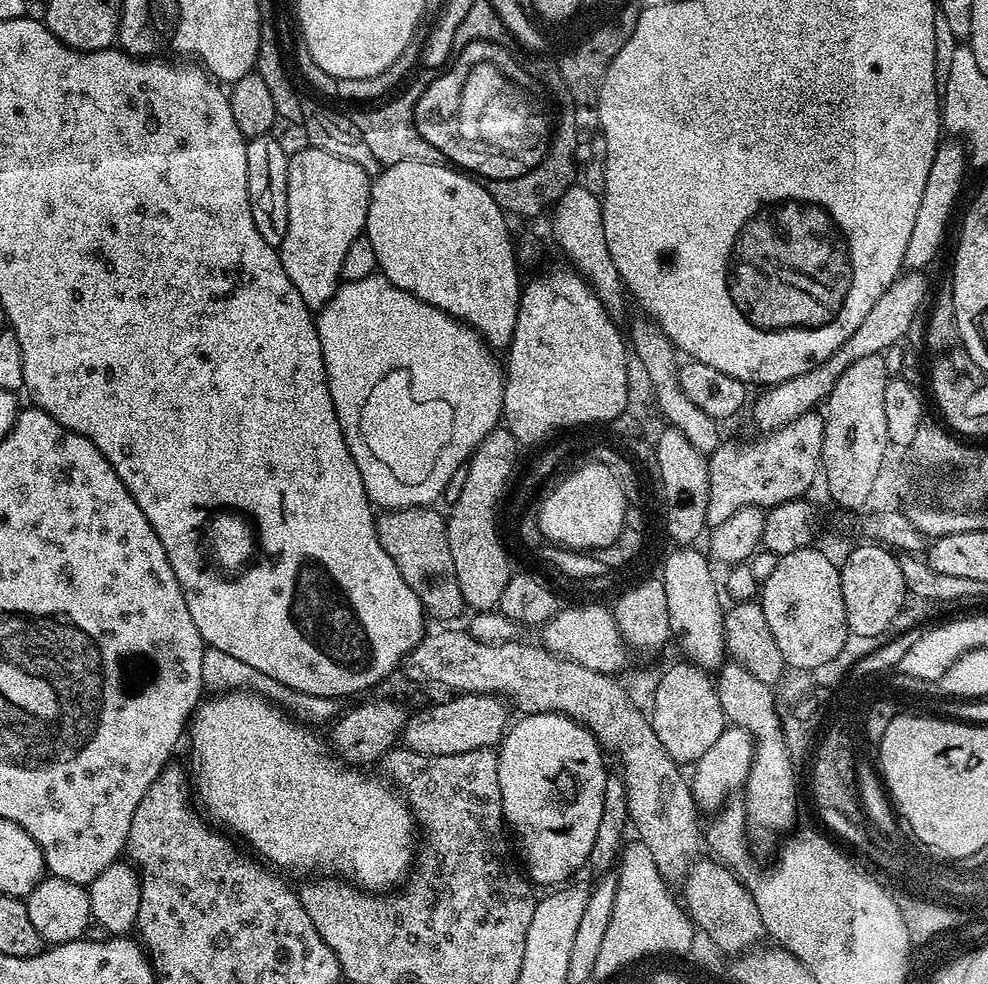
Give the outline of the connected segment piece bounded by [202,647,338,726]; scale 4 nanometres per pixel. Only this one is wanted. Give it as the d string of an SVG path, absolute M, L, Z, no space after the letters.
M205 647L202 654L202 682L205 689L213 693L223 694L225 692L235 692L237 690L251 690L258 696L280 705L293 720L299 720L301 724L317 726L316 724L327 725L335 721L338 716L336 712L337 697L319 696L318 694L306 694L270 678L270 674L262 674L262 670L254 670L254 666L246 666L246 662L241 662L238 658L233 658L231 654L225 654L217 648Z

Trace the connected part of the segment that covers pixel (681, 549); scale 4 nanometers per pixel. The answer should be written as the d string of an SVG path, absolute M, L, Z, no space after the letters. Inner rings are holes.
M676 546L664 560L662 579L666 590L666 610L672 627L671 635L680 643L691 663L705 670L719 669L725 663L724 613L716 597L718 584L712 581L709 557L699 552L696 546Z

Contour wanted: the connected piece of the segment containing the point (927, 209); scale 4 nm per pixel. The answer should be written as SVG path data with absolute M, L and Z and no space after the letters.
M960 142L952 143L956 144L941 143L934 154L934 162L930 162L926 190L922 190L922 206L918 206L918 215L914 218L914 231L910 233L910 242L906 242L905 269L927 269L927 264L939 254L940 243L948 232L948 219L956 208L956 199L959 198L960 187L964 184L964 171L970 168L965 145Z

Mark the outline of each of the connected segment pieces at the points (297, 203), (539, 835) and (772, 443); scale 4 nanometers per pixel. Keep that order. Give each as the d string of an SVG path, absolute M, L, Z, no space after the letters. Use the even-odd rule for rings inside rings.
M309 146L300 153L289 155L286 186L288 221L286 238L282 238L278 251L286 278L294 282L294 290L302 294L302 302L306 307L313 310L323 308L340 287L340 271L346 250L350 250L351 244L364 232L371 189L366 170L362 170L362 166L354 166L354 162L346 162L346 158L338 158L338 154L326 154L326 150Z
M534 712L519 718L498 744L498 786L502 790L504 819L514 836L516 831L528 855L526 872L531 883L560 886L588 863L602 815L607 780L605 753L596 735L570 716Z
M813 410L794 418L794 422L757 435L757 440L725 439L720 443L708 456L708 528L722 526L742 507L767 510L782 502L801 499L804 491L821 475L824 419L819 411Z

